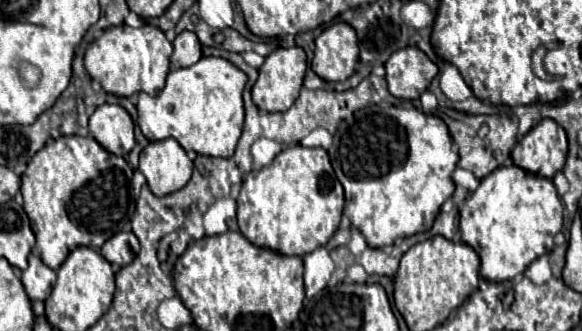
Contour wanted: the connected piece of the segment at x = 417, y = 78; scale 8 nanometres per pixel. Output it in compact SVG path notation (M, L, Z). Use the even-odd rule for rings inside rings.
M405 47L395 53L385 63L387 87L393 97L399 99L419 99L427 91L431 79L437 75L437 65L417 47Z

